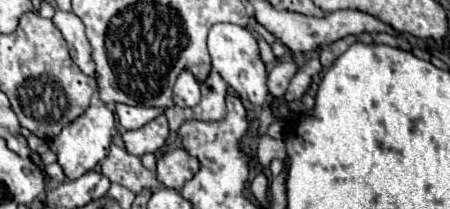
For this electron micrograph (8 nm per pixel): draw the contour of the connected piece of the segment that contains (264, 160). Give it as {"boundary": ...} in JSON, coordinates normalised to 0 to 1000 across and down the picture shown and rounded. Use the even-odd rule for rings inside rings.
{"boundary":[[[580,651],[576,670],[576,708],[571,708],[571,756],[576,756],[576,785],[584,804],[598,804],[602,766],[607,756],[620,756],[620,766],[633,766],[633,679],[629,670],[611,670],[602,651]]]}

